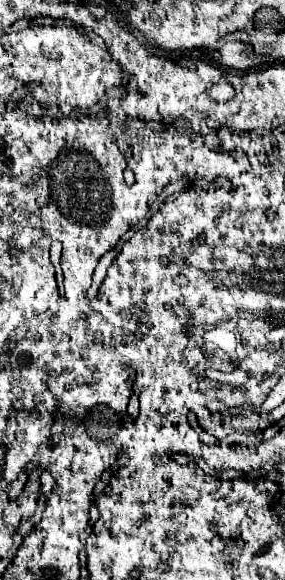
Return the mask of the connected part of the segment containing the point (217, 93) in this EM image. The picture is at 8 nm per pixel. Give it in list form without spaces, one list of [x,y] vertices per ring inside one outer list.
[[[220,70],[220,74],[222,74],[222,78],[220,78],[218,84],[214,84],[214,88],[210,90],[210,94],[212,94],[216,100],[228,100],[228,98],[232,98],[232,96],[235,95],[235,90],[225,77],[225,75],[229,73]]]

